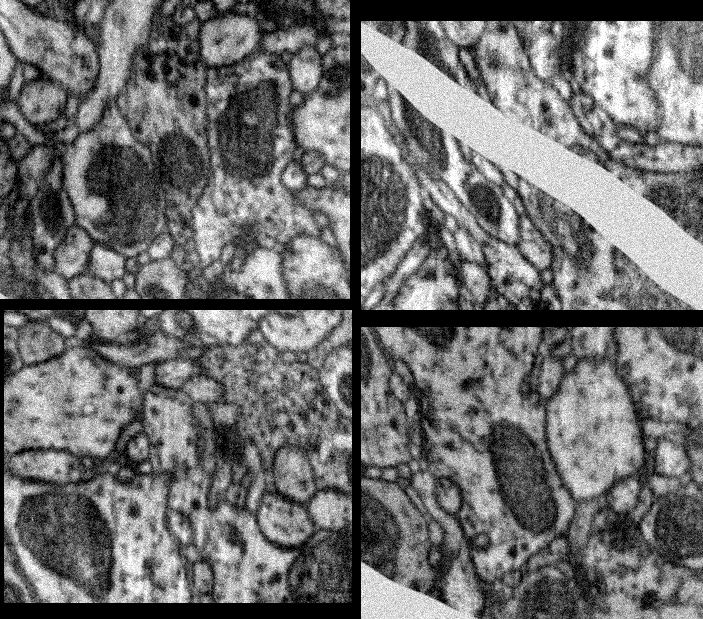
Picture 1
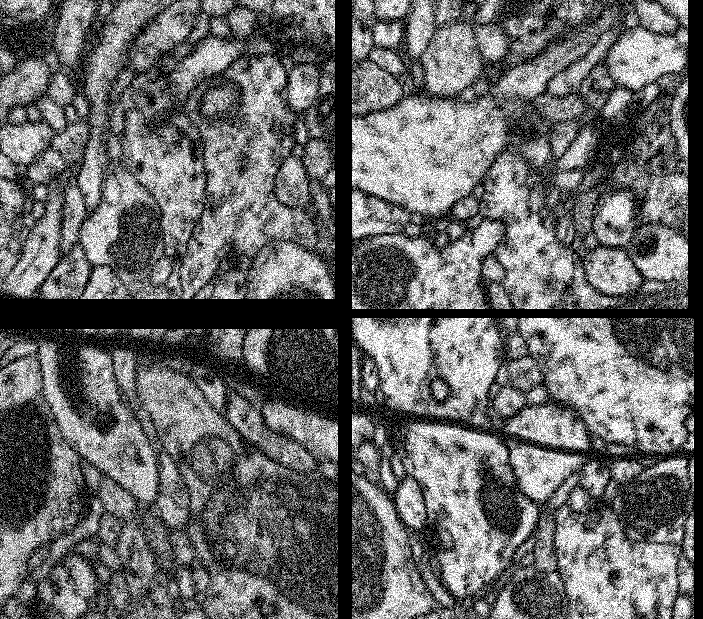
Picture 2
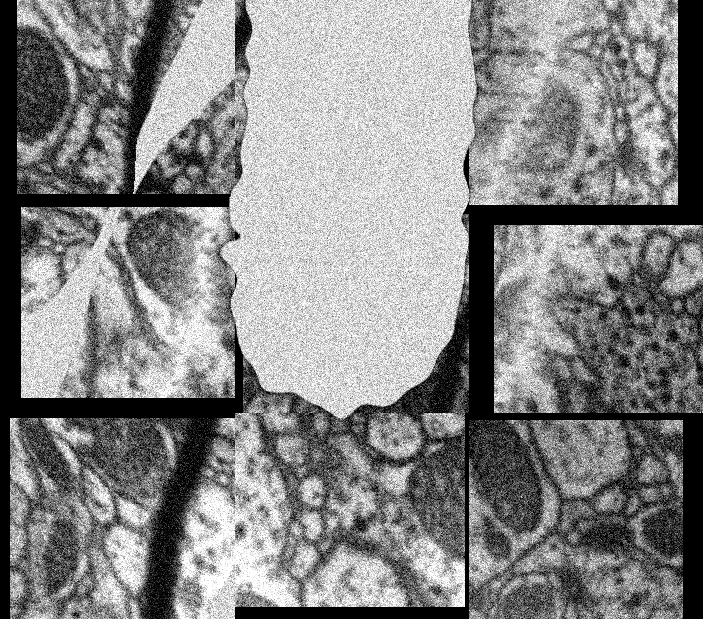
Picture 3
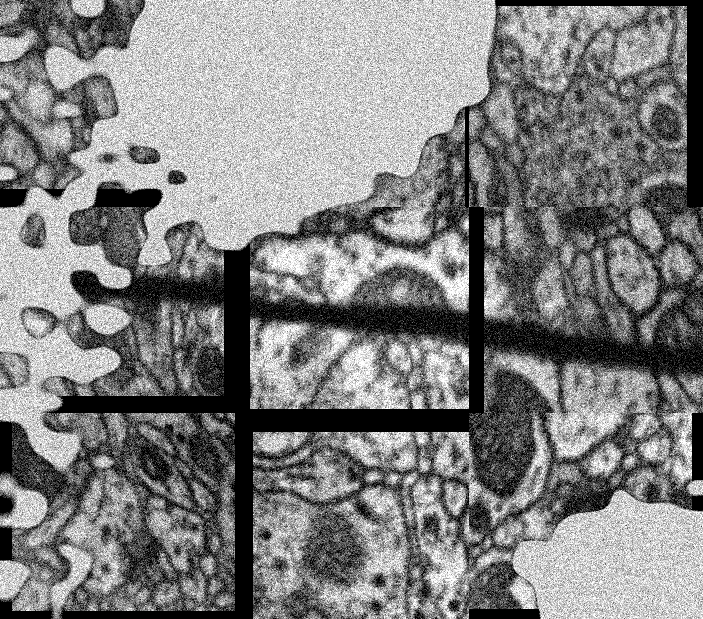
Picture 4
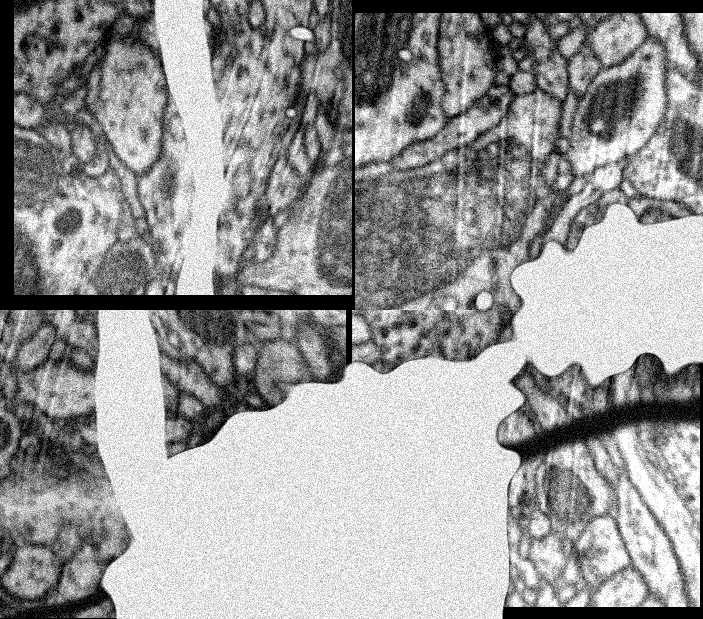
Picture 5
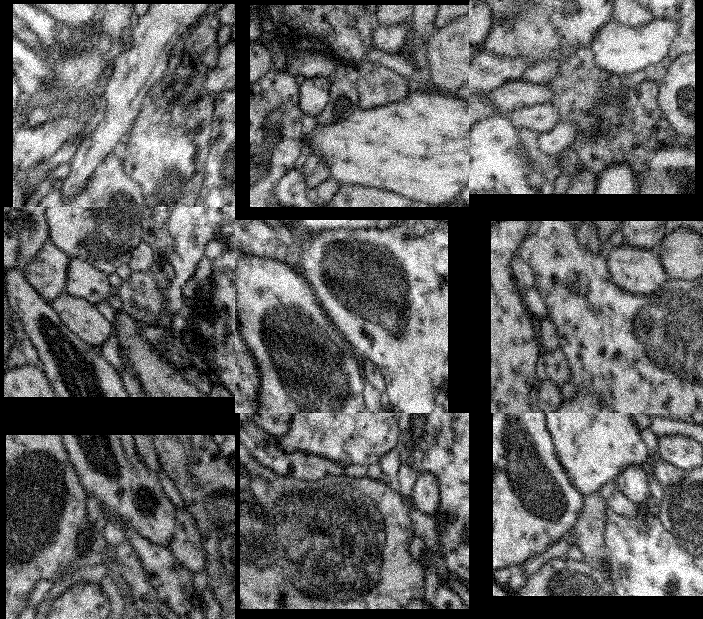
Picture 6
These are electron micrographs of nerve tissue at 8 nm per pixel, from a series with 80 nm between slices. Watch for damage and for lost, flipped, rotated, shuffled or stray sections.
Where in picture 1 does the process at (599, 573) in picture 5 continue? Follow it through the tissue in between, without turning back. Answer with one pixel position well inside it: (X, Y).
(106, 264)

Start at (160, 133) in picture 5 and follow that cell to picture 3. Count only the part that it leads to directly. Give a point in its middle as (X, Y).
(576, 426)

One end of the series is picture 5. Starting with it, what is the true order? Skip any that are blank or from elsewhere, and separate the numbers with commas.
5, 2, 6, 1, 3, 4

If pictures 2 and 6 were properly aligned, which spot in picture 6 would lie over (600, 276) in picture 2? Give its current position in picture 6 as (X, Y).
(629, 277)

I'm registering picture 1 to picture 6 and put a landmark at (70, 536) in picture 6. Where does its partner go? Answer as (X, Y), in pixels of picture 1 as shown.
(416, 227)

